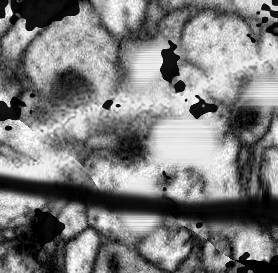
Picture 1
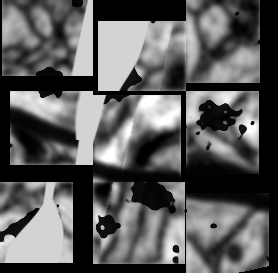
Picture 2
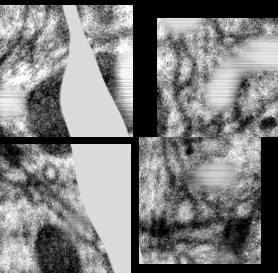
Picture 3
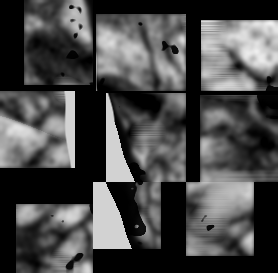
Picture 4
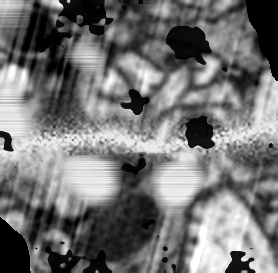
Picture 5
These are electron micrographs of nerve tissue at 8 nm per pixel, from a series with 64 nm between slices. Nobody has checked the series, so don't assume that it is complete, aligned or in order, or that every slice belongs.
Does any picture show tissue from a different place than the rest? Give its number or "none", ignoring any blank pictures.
3

